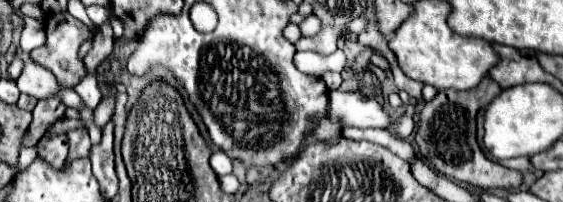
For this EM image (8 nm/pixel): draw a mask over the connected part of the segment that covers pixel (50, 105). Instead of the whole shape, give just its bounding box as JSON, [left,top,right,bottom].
[24,99,64,147]

